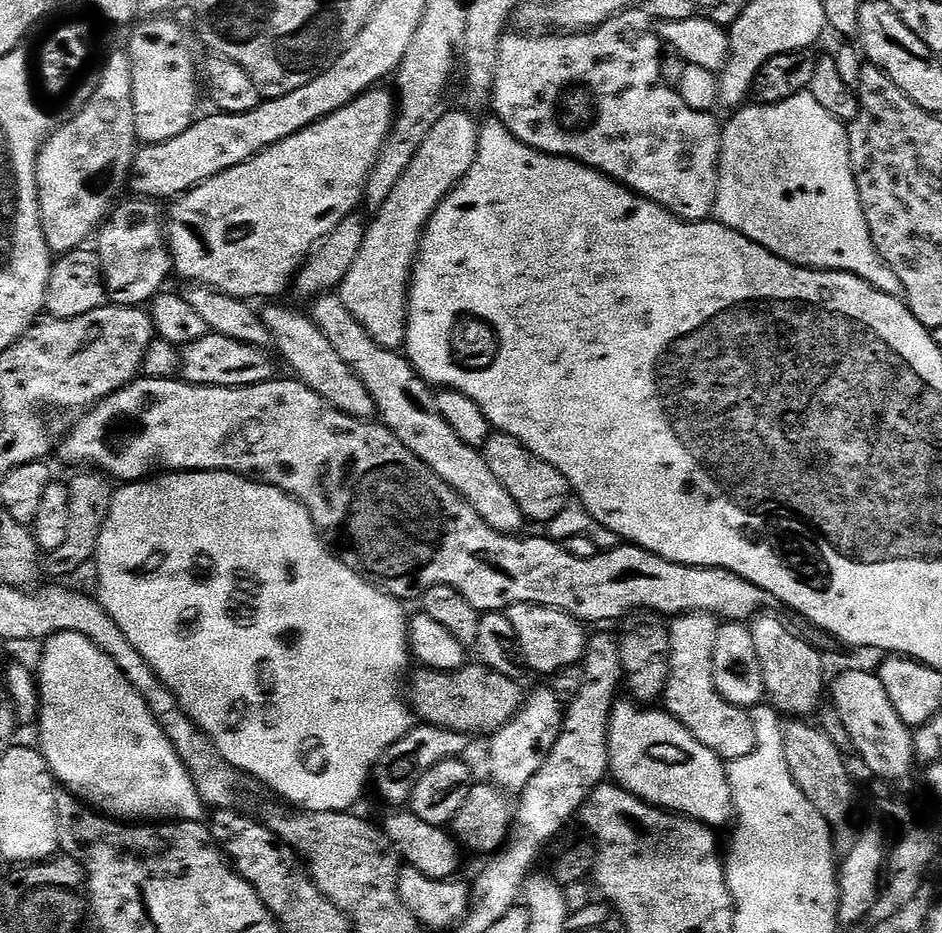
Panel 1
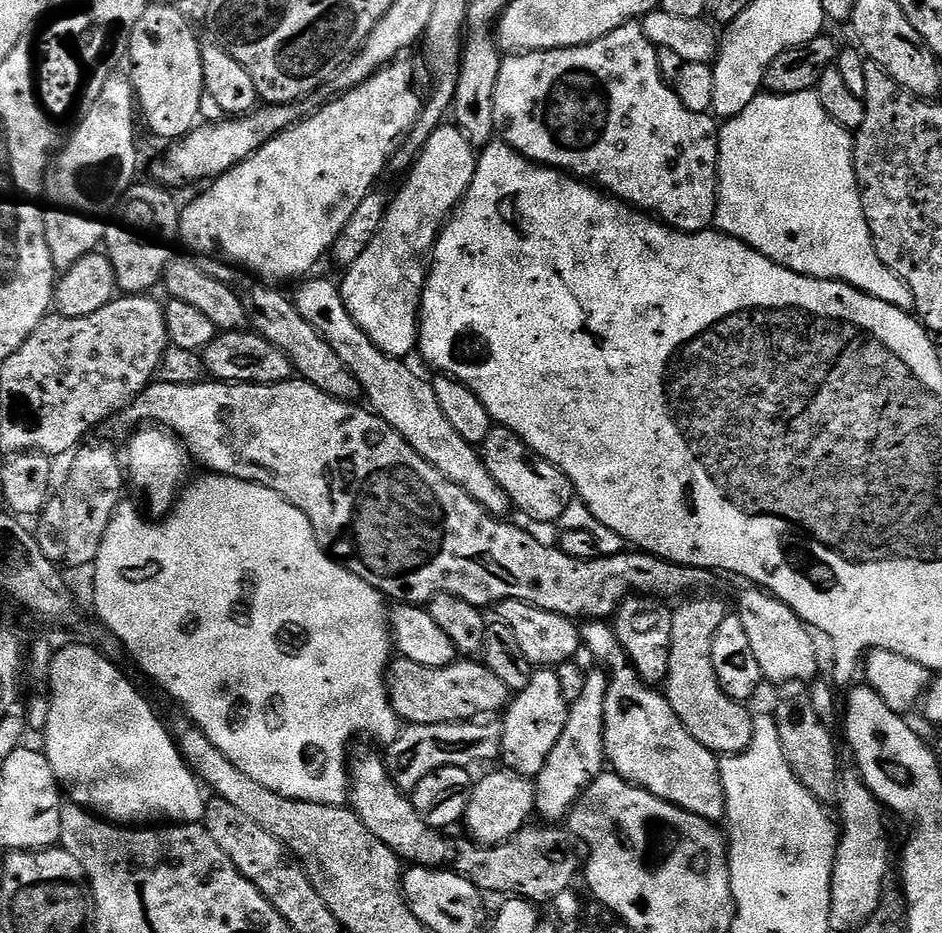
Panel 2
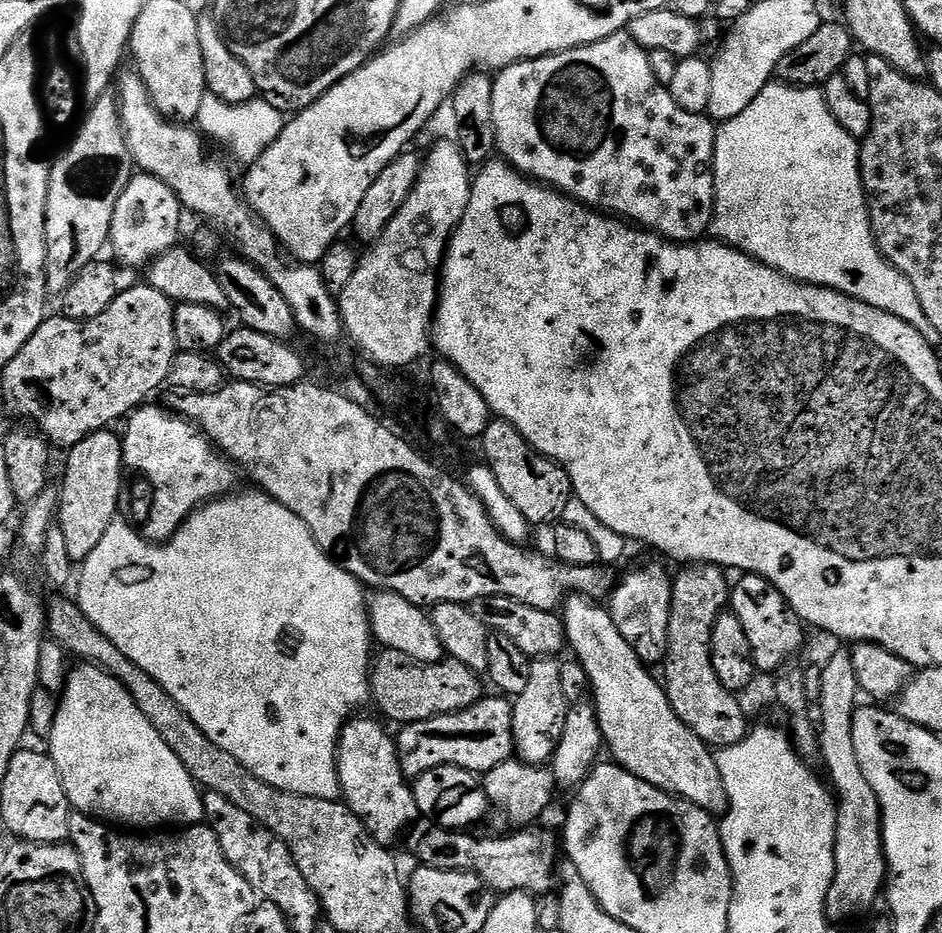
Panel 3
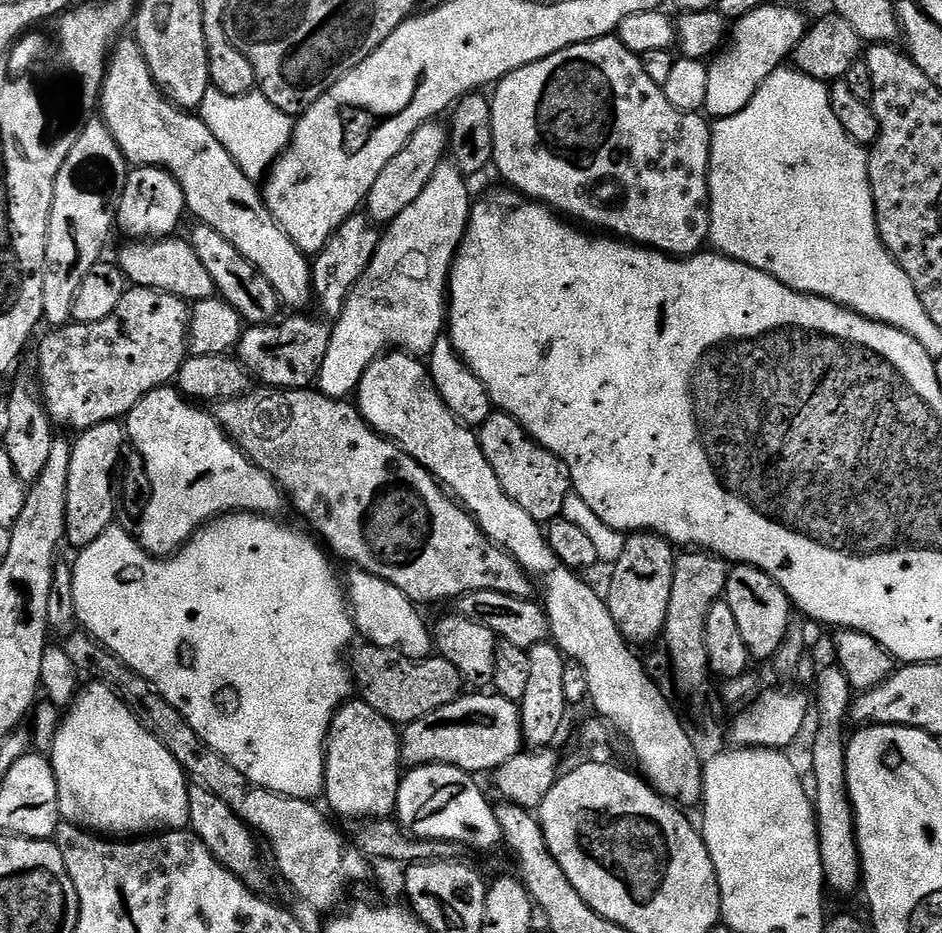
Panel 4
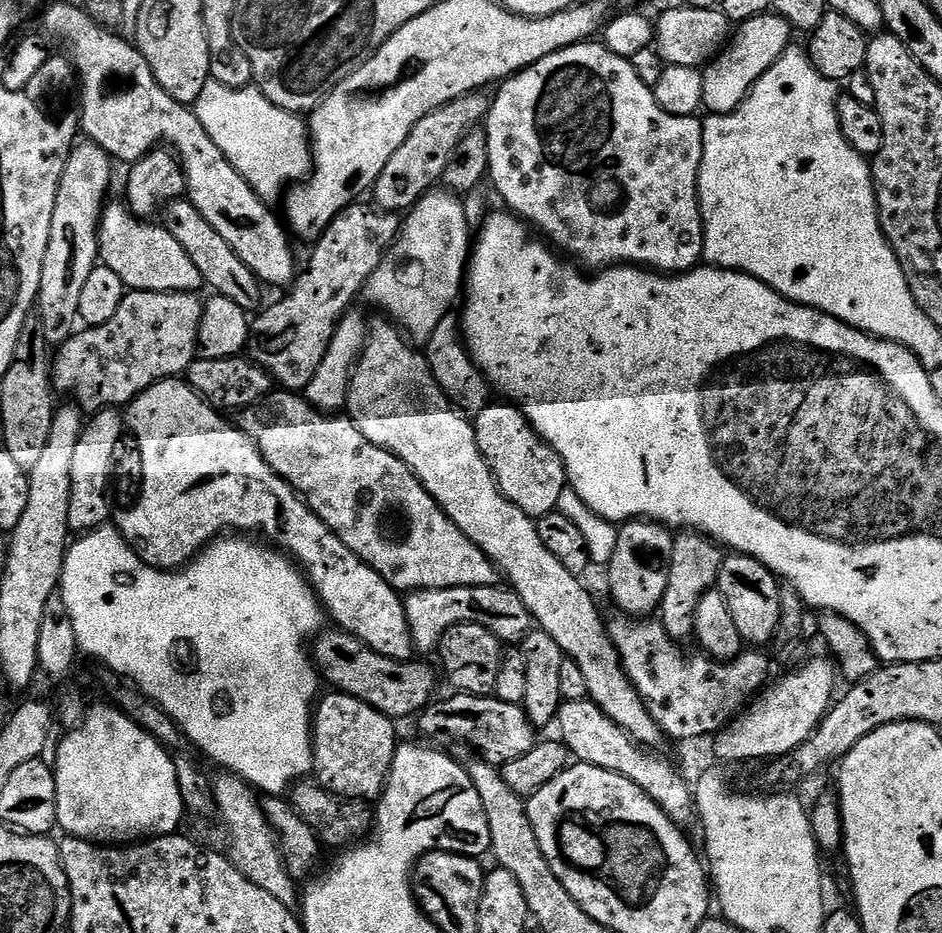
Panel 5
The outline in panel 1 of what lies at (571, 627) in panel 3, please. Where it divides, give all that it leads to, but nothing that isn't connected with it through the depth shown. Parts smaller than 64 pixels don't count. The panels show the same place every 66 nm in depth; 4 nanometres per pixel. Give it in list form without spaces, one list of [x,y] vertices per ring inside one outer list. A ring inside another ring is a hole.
[[[631,698],[617,699],[612,708],[612,717],[608,719],[608,770],[611,779],[626,789],[631,796],[674,812],[678,816],[689,816],[700,824],[707,824],[713,830],[720,830],[723,824],[731,825],[734,820],[736,804],[732,801],[732,787],[728,781],[728,769],[714,750],[702,746],[682,722],[675,720],[670,713],[657,710],[645,710]]]

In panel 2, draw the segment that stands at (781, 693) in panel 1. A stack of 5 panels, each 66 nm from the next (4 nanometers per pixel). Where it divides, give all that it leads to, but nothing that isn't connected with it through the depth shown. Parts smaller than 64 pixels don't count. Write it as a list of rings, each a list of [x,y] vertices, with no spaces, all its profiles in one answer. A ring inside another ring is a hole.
[[[759,586],[745,587],[740,596],[740,605],[734,608],[754,649],[754,659],[765,681],[774,686],[811,682],[817,679],[820,660],[816,657],[816,640],[813,629],[786,602],[782,602]]]

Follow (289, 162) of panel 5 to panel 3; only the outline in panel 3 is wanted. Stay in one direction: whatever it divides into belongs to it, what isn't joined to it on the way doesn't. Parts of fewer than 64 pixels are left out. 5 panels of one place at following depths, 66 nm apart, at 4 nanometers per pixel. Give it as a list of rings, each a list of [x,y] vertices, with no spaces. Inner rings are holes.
[[[205,94],[195,123],[209,141],[217,140],[218,143],[225,144],[232,151],[234,159],[241,160],[244,166],[251,166],[282,134],[286,116],[285,113],[270,106],[262,98],[251,100],[245,104],[231,104],[222,102],[222,98],[217,96]]]

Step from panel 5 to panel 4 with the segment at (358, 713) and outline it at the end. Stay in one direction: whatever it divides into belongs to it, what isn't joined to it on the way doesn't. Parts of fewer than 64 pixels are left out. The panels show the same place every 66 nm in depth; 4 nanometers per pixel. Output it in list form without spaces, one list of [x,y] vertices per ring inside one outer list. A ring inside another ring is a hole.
[[[352,698],[339,708],[332,719],[324,749],[324,793],[329,804],[327,807],[333,813],[341,812],[344,816],[354,816],[362,822],[369,822],[391,817],[397,811],[402,779],[400,737],[397,725],[378,714],[378,710],[374,710],[365,700]]]

